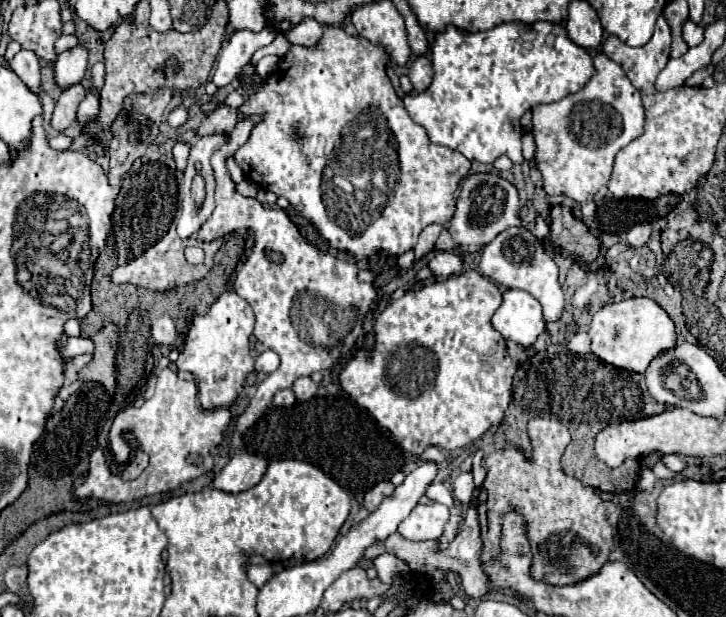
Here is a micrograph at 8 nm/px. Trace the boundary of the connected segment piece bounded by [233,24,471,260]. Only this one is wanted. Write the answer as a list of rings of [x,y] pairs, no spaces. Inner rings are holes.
[[[325,24],[323,26],[323,38],[319,38],[319,46],[305,48],[305,46],[295,46],[293,44],[287,50],[287,54],[279,60],[277,70],[271,72],[271,76],[267,76],[263,80],[261,88],[257,92],[253,92],[243,102],[243,106],[237,110],[239,120],[243,120],[247,116],[261,116],[261,120],[253,126],[249,140],[233,154],[237,166],[243,170],[245,178],[253,180],[261,190],[271,190],[277,196],[285,196],[289,200],[289,204],[301,216],[305,216],[307,220],[311,220],[315,224],[319,234],[323,238],[327,238],[333,248],[337,248],[341,252],[347,252],[347,254],[353,254],[357,260],[361,260],[361,258],[367,260],[375,252],[381,252],[381,254],[387,254],[387,256],[399,256],[399,254],[403,254],[403,252],[407,252],[415,246],[415,242],[417,242],[417,238],[419,238],[419,234],[425,226],[435,224],[435,222],[445,224],[447,220],[451,220],[451,216],[455,212],[457,186],[469,174],[469,168],[471,168],[471,162],[463,154],[459,154],[451,148],[433,144],[427,138],[425,128],[411,120],[411,116],[407,114],[407,110],[403,106],[403,100],[395,94],[395,90],[393,90],[393,86],[391,86],[391,82],[385,74],[385,68],[387,68],[389,60],[391,60],[391,56],[387,54],[387,50],[383,46],[373,44],[367,38],[361,38],[361,36],[349,36],[341,26]]]

